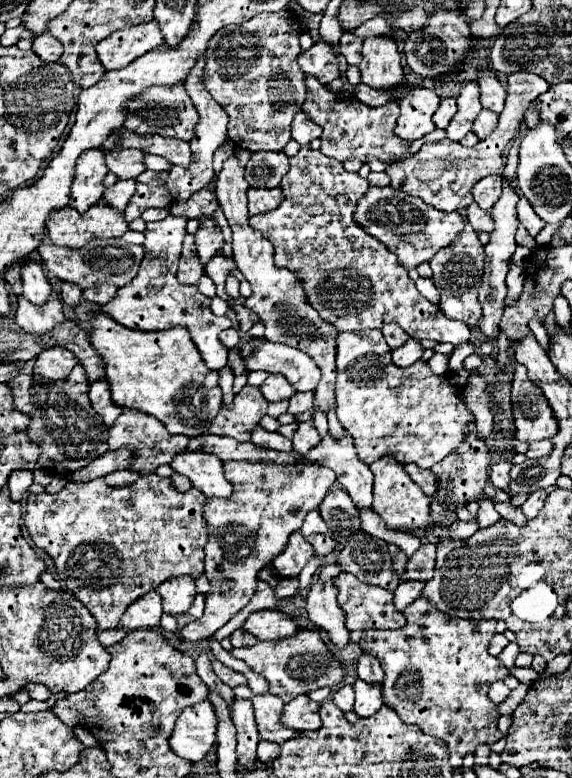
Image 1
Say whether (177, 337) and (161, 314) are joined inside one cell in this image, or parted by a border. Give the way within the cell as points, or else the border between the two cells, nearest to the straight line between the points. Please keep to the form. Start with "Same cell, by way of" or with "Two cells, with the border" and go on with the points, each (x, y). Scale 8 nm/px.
Two cells, with the border (124, 327), (148, 332), (164, 331), (178, 326), (184, 327), (186, 330), (189, 330), (190, 338), (193, 340), (194, 346), (197, 346), (206, 365)

